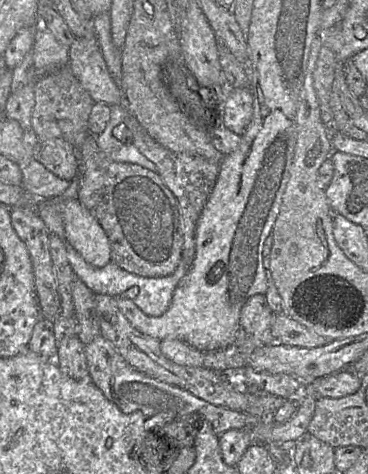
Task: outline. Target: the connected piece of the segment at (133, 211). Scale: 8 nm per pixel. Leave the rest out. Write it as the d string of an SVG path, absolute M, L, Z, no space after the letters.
M95 137L93 149L79 148L77 151L78 199L106 232L111 262L142 277L173 274L181 261L183 248L182 220L176 197L158 172L111 160L97 145L102 143L100 137Z

